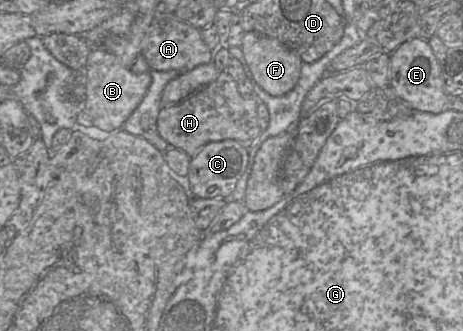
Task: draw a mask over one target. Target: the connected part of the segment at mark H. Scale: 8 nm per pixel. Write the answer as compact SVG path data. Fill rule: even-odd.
M223 71L214 82L180 103L161 108L157 131L171 148L181 150L191 158L210 142L235 140L248 148L262 133L257 119L258 101L255 94L243 97L238 91L238 83Z

